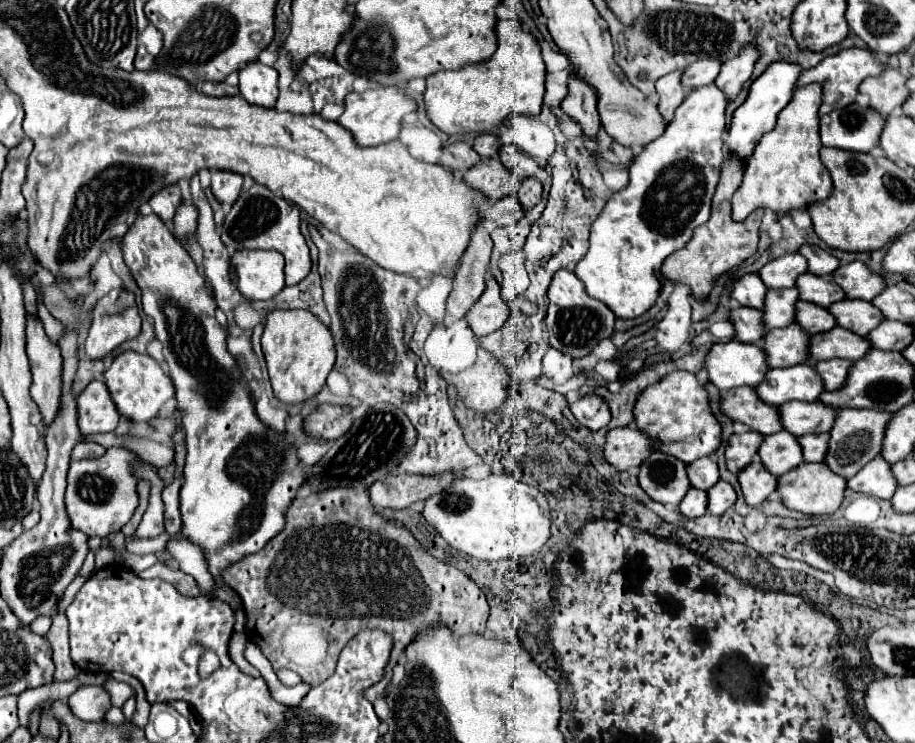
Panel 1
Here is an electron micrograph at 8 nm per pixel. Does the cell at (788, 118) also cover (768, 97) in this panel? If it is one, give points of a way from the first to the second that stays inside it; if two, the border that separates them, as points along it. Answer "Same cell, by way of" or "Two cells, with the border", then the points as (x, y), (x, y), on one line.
Two cells, with the border (751, 158), (761, 137), (775, 128), (778, 114), (785, 105), (790, 103), (793, 91), (796, 88)

